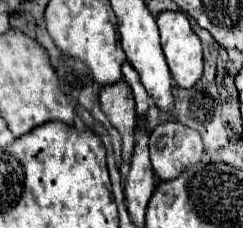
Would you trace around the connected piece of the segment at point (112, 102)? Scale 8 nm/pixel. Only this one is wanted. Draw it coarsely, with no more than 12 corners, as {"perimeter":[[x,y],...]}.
{"perimeter":[[130,85],[100,87],[100,105],[122,135],[122,159],[134,149],[136,103]]}

